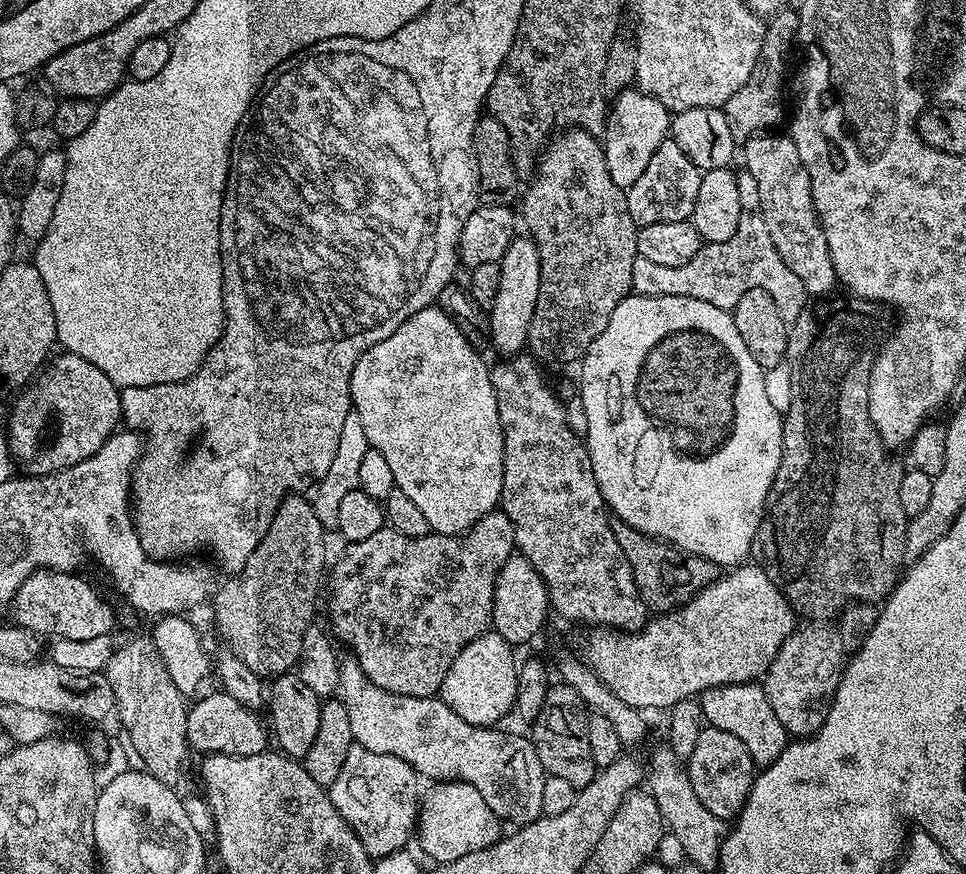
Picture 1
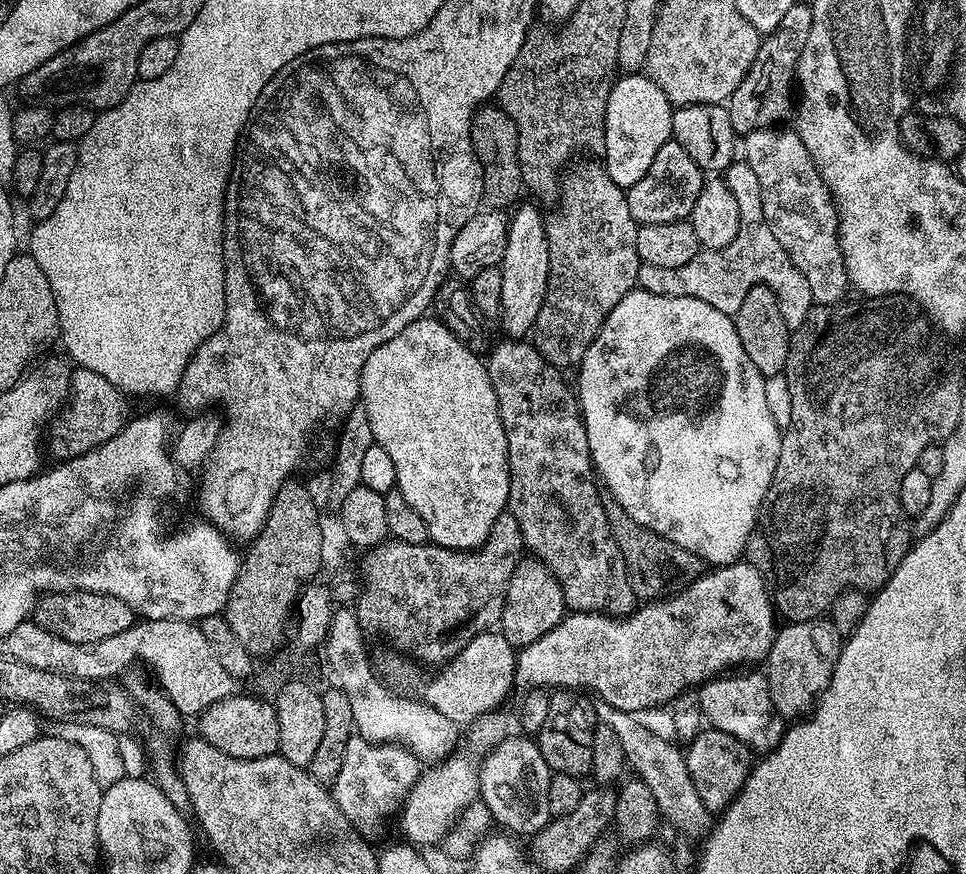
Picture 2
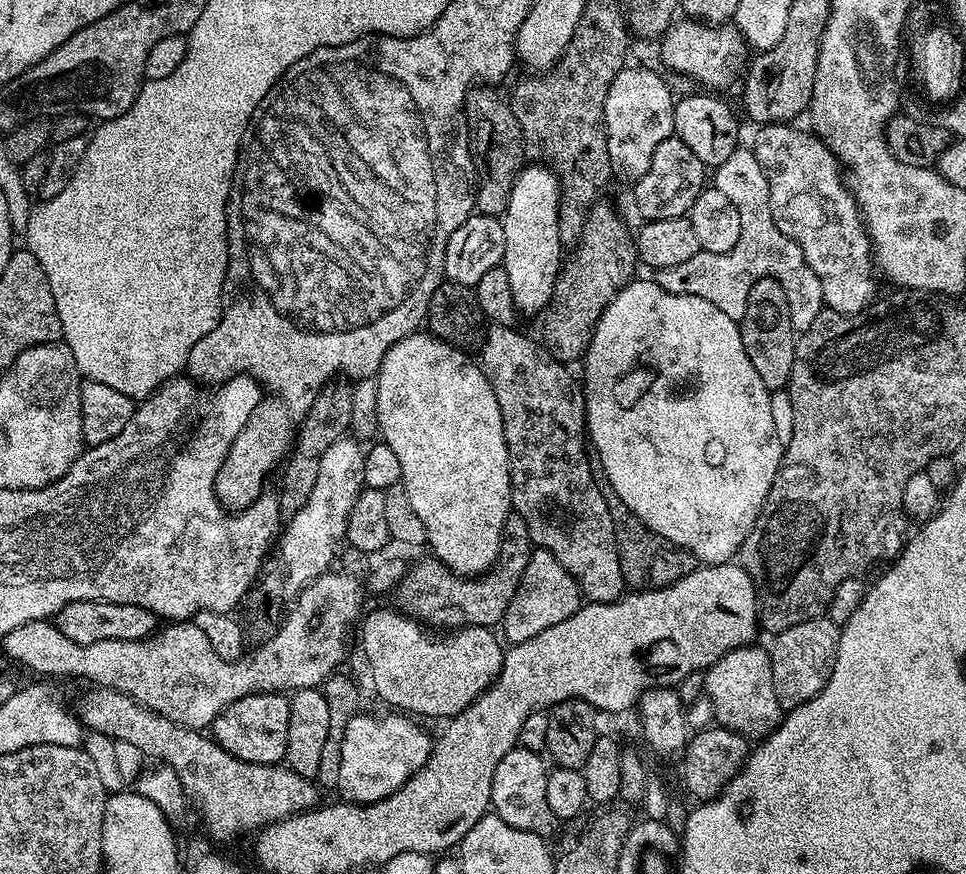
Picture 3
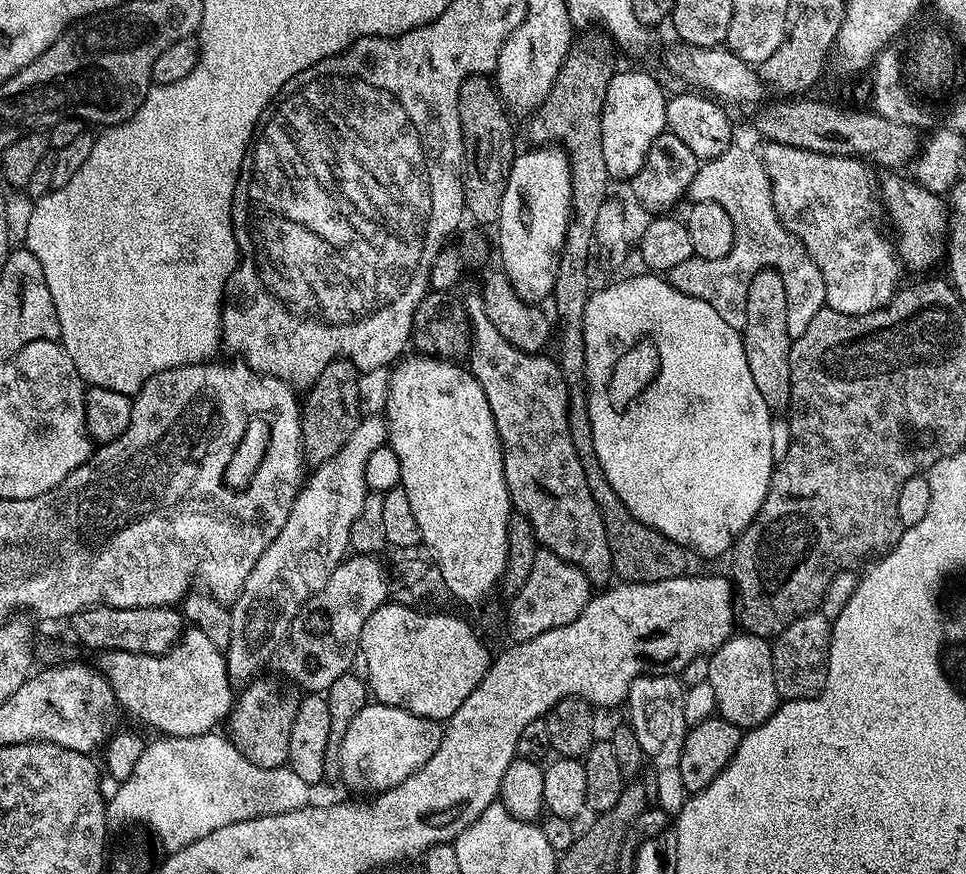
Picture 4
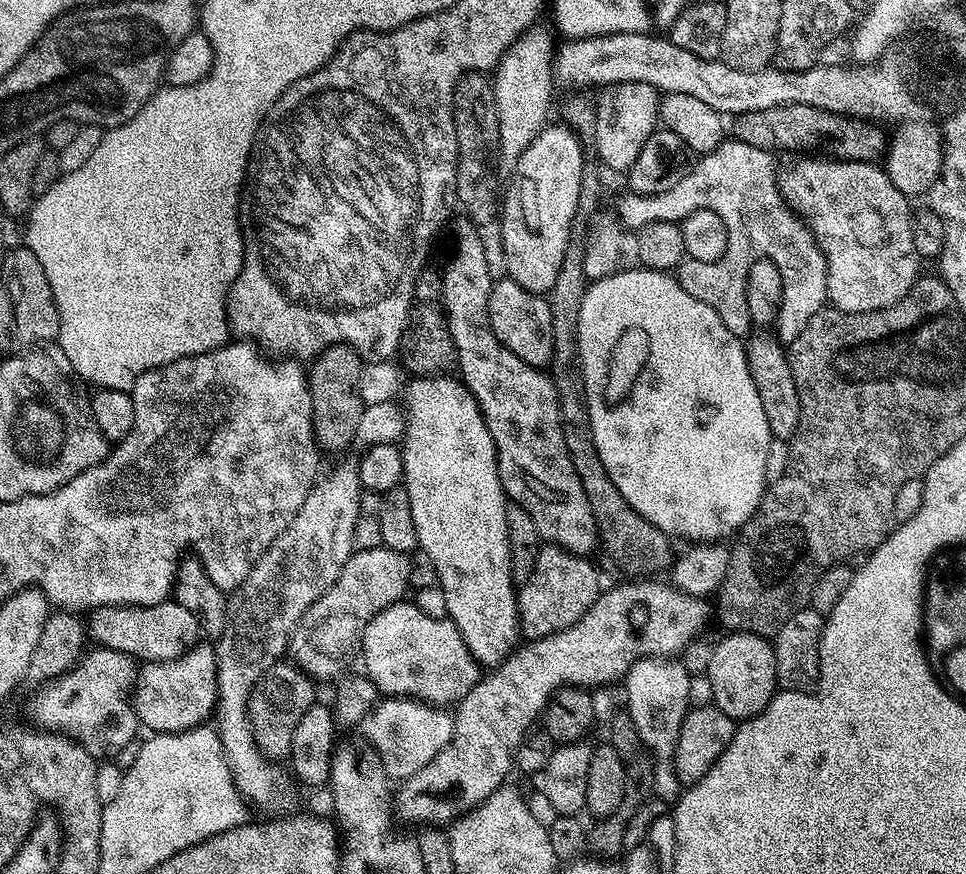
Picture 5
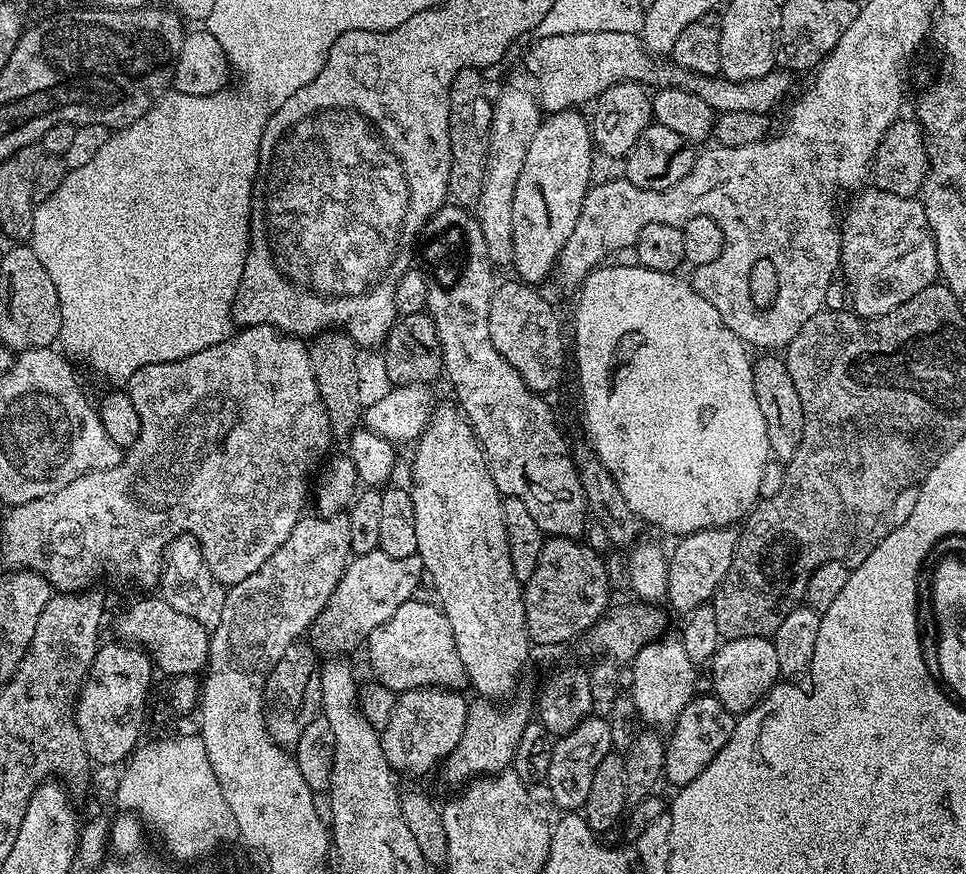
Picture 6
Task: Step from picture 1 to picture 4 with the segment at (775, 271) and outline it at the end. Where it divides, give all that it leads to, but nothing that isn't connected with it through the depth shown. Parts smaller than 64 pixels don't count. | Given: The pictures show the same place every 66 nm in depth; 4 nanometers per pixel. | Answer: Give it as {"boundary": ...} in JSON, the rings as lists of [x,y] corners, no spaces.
{"boundary":[[[733,146],[713,160],[705,160],[694,174],[694,182],[688,187],[687,199],[692,202],[709,200],[718,202],[726,214],[734,217],[736,222],[736,245],[726,254],[726,258],[702,260],[693,258],[674,266],[666,273],[668,283],[673,284],[682,294],[710,302],[718,310],[726,323],[737,330],[746,326],[746,294],[754,274],[764,268],[772,268],[782,274],[786,286],[786,326],[793,338],[800,336],[810,326],[810,318],[818,310],[826,307],[826,286],[822,282],[822,270],[810,258],[802,242],[778,218],[772,201],[770,178],[764,169],[764,162],[755,151]]]}

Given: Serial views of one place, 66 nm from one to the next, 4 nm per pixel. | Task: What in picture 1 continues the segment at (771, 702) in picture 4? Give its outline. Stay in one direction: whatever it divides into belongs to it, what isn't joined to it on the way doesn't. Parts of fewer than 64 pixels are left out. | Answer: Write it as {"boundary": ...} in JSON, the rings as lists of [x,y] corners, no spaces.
{"boundary":[[[759,683],[708,688],[699,697],[699,702],[703,719],[713,728],[726,730],[726,734],[734,734],[734,738],[738,738],[738,742],[742,742],[742,746],[750,750],[750,758],[757,766],[773,764],[778,754],[782,754],[782,750],[790,743],[786,726],[778,722],[778,714],[774,714],[774,706],[770,706]]]}

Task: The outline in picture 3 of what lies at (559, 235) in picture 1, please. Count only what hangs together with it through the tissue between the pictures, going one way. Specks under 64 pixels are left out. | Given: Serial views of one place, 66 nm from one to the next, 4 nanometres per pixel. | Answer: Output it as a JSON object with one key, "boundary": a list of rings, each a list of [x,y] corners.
{"boundary":[[[604,202],[597,203],[588,216],[580,243],[571,249],[572,256],[563,261],[554,286],[552,300],[539,321],[542,343],[555,360],[579,361],[592,341],[592,332],[606,306],[633,279],[632,271],[638,268],[638,257],[633,237],[628,236],[622,221]]]}

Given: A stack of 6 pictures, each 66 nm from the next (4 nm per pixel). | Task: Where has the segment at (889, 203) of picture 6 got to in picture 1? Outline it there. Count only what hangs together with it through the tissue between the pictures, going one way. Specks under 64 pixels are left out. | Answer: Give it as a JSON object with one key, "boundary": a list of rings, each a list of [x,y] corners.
{"boundary":[[[776,134],[753,136],[743,145],[743,167],[754,174],[754,182],[758,182],[758,202],[762,218],[766,218],[770,238],[774,238],[774,248],[778,250],[778,254],[782,254],[782,262],[786,262],[786,266],[790,266],[790,270],[798,274],[809,297],[824,298],[831,293],[828,291],[832,287],[837,287],[838,281],[834,262],[830,262],[826,234],[816,216],[810,178],[806,174],[806,166],[802,166],[802,158],[798,158],[798,146],[794,146],[791,135],[772,135]]]}

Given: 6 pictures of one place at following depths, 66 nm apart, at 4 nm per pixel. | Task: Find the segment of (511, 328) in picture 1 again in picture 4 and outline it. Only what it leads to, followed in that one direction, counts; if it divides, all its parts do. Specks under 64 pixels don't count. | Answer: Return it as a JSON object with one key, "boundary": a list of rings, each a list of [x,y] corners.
{"boundary":[[[532,146],[529,152],[521,151],[512,161],[510,178],[506,182],[506,194],[502,194],[500,231],[500,260],[502,271],[508,277],[514,294],[531,304],[547,301],[554,290],[558,274],[558,262],[564,249],[568,215],[572,213],[572,175],[568,156],[559,146]]]}

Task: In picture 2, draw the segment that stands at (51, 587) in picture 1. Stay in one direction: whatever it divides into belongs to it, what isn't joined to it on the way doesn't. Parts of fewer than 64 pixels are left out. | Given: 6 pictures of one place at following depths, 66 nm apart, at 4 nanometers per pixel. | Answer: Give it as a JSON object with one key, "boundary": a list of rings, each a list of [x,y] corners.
{"boundary":[[[54,592],[37,603],[34,619],[58,638],[66,638],[66,642],[93,644],[102,642],[102,638],[122,634],[122,630],[130,630],[138,617],[133,608],[122,602],[122,598],[103,596],[97,592]]]}

